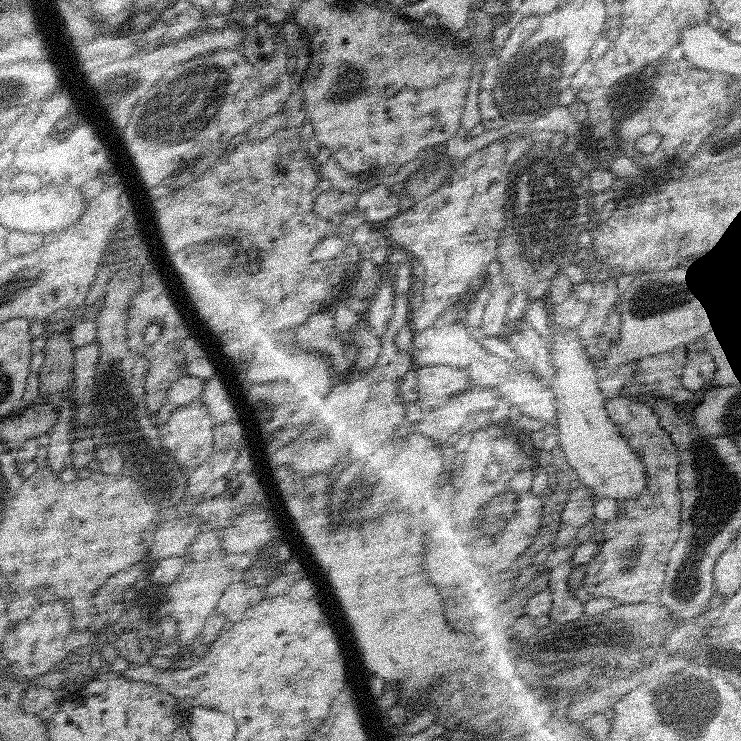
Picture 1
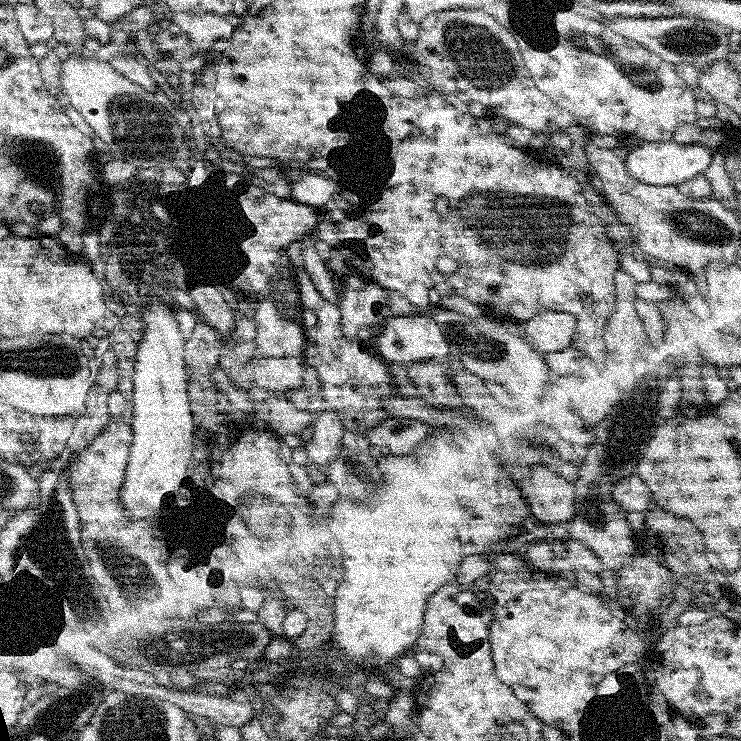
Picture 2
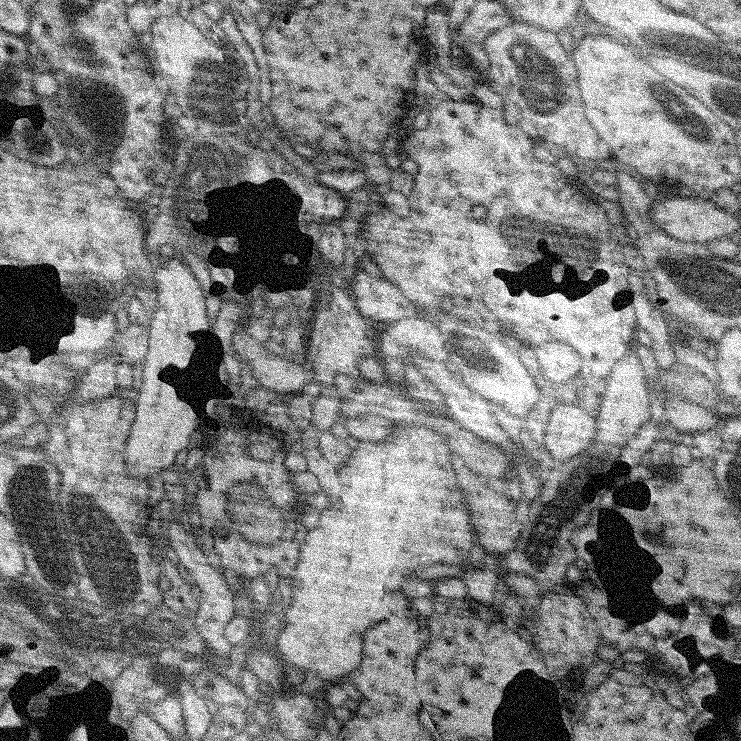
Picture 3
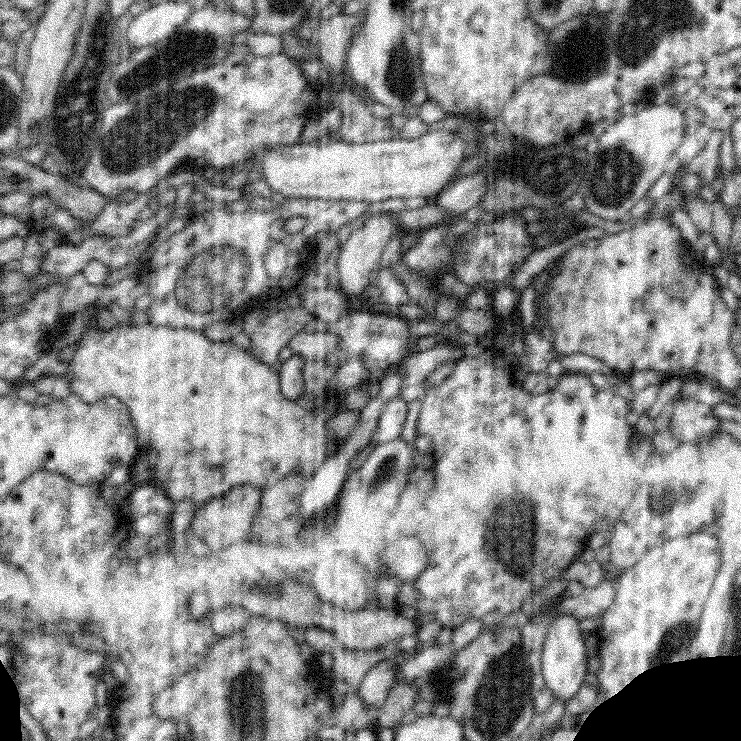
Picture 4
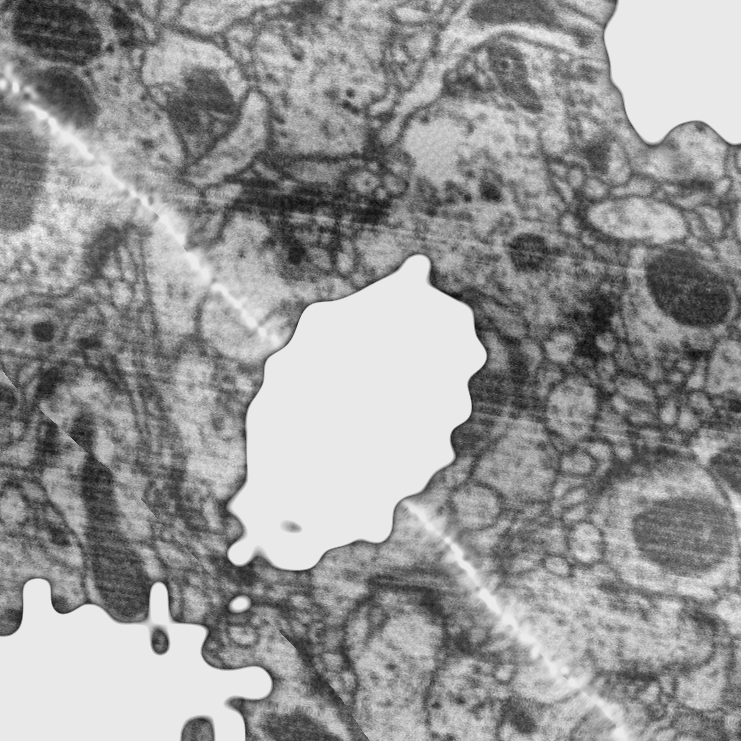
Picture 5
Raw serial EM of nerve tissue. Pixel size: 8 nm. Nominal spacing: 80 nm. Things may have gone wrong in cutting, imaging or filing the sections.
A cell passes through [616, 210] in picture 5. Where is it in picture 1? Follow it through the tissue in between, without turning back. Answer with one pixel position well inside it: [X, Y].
[47, 210]

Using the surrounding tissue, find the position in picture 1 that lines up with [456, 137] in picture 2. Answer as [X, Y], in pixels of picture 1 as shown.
[223, 183]

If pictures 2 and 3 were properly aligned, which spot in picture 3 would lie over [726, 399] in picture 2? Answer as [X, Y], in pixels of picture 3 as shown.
[690, 467]

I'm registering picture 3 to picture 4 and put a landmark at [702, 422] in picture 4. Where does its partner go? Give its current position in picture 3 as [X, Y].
[467, 27]

